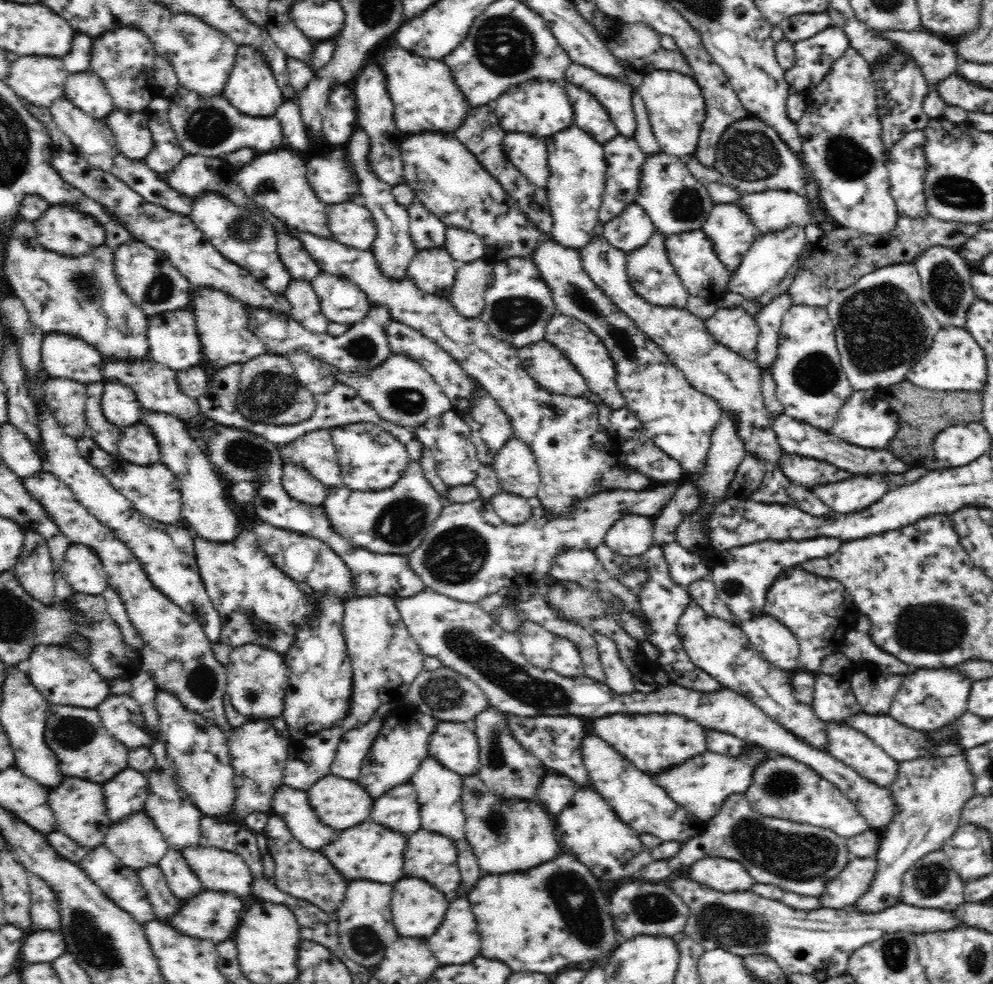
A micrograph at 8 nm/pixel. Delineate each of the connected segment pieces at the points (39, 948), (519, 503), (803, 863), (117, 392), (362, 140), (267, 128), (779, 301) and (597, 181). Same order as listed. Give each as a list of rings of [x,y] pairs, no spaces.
[[[32,929],[28,932],[21,948],[22,958],[30,964],[51,963],[64,950],[64,936],[58,931]]]
[[[500,490],[488,499],[496,514],[506,523],[518,526],[525,523],[533,513],[533,506],[528,498]]]
[[[735,793],[723,803],[716,817],[709,819],[704,830],[684,843],[674,856],[652,861],[642,867],[636,879],[664,883],[684,866],[704,858],[723,858],[744,864],[754,882],[775,884],[790,892],[807,896],[822,896],[827,884],[834,880],[852,859],[845,839],[822,827],[813,827],[785,819],[774,820],[752,809],[744,793]]]
[[[104,383],[100,407],[110,424],[123,428],[141,421],[144,410],[132,389],[122,383]]]
[[[356,127],[344,149],[347,151],[351,164],[355,166],[355,172],[357,172],[361,194],[360,202],[370,210],[376,223],[377,234],[370,250],[376,255],[379,267],[382,269],[382,272],[385,272],[386,276],[395,278],[396,280],[402,280],[407,278],[408,265],[417,253],[409,233],[408,208],[396,202],[394,195],[392,195],[392,186],[383,183],[382,180],[378,179],[370,171],[370,165],[368,165],[368,148],[368,135],[366,135],[364,130]]]
[[[179,86],[176,96],[170,100],[172,105],[168,118],[185,154],[222,158],[241,148],[254,148],[258,152],[266,153],[283,146],[283,128],[275,116],[253,117],[242,114],[236,107],[231,106],[223,94],[204,98]]]
[[[789,292],[780,293],[774,297],[768,305],[761,305],[758,312],[756,323],[760,328],[760,338],[758,338],[757,365],[772,367],[776,360],[779,340],[780,328],[784,322],[786,312],[789,312],[794,301]]]
[[[580,127],[568,128],[552,138],[546,138],[547,165],[550,176],[545,186],[553,227],[550,238],[566,248],[584,248],[595,236],[599,210],[605,193],[606,161],[604,147]]]

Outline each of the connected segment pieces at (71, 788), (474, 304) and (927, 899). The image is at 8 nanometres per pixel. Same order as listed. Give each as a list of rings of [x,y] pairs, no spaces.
[[[64,776],[59,786],[47,788],[47,796],[48,804],[56,819],[57,830],[70,837],[81,848],[92,850],[104,845],[103,840],[106,831],[109,830],[109,824],[103,785]]]
[[[473,260],[463,263],[453,282],[449,300],[460,316],[475,318],[485,308],[485,292],[493,273],[492,262]]]
[[[941,849],[920,858],[914,866],[911,866],[903,874],[899,900],[906,905],[918,908],[932,908],[940,909],[943,912],[953,912],[965,902],[962,896],[964,894],[964,884],[966,883],[957,875],[954,867],[949,863],[948,856]]]

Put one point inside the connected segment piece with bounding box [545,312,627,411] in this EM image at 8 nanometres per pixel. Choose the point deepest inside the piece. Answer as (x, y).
(584, 350)

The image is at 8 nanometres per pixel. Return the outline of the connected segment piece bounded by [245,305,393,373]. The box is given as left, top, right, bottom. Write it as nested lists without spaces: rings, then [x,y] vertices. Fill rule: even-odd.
[[[245,305],[245,308],[247,308],[249,331],[264,344],[266,352],[274,355],[286,357],[293,351],[304,351],[304,353],[330,364],[339,372],[356,373],[362,371],[362,373],[366,373],[379,366],[393,353],[385,332],[389,321],[393,319],[386,308],[371,308],[366,320],[356,323],[354,328],[350,328],[346,334],[337,338],[333,338],[327,333],[314,334],[309,332],[290,316],[272,311],[272,309],[257,308],[252,305]]]

